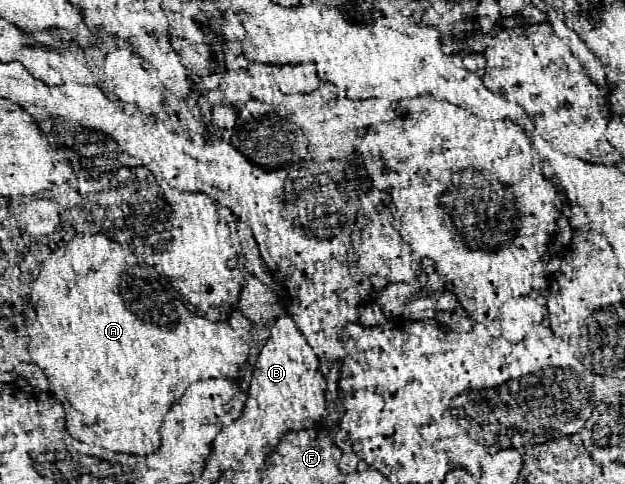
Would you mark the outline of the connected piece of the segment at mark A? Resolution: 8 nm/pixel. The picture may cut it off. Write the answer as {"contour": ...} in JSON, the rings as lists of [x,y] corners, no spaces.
{"contour":[[[81,234],[75,236],[71,242],[67,242],[61,248],[55,248],[45,264],[41,266],[37,278],[31,284],[31,300],[35,306],[35,320],[29,326],[29,336],[27,336],[27,354],[33,364],[37,364],[43,374],[47,376],[53,396],[61,402],[61,408],[65,412],[65,428],[71,438],[89,442],[113,452],[123,452],[123,454],[149,454],[159,446],[159,424],[163,418],[165,408],[181,394],[183,386],[195,376],[231,376],[239,364],[245,364],[251,354],[251,340],[241,338],[227,322],[213,322],[201,314],[195,314],[187,310],[187,306],[173,296],[163,284],[159,274],[147,266],[147,264],[127,264],[123,250],[117,242],[111,242],[105,234]]]}

